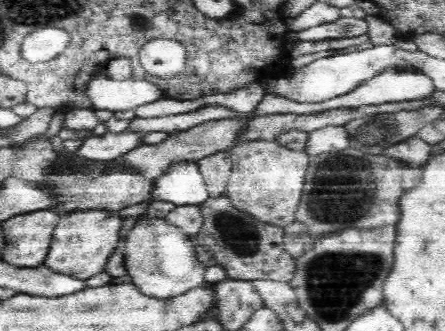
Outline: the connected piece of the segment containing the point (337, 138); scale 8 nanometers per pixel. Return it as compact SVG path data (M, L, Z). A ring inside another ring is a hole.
M324 126L309 132L308 140L303 151L309 157L319 154L335 153L348 147L348 135L344 133L344 126Z

